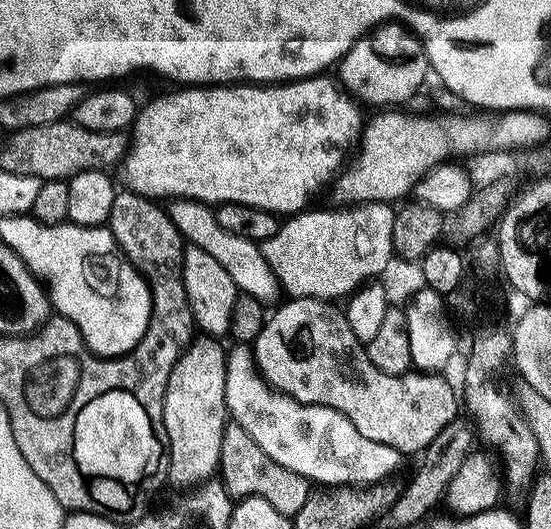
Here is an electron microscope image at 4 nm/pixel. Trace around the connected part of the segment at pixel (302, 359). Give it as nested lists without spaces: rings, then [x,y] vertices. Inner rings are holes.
[[[293,298],[285,303],[276,315],[273,313],[267,319],[263,332],[254,343],[256,369],[273,391],[285,394],[303,406],[334,408],[345,414],[366,440],[386,444],[405,456],[419,455],[427,450],[441,432],[456,421],[462,406],[457,391],[456,394],[452,391],[444,376],[423,372],[409,372],[402,376],[383,374],[374,368],[365,343],[354,336],[354,328],[350,328],[345,311],[341,307],[339,310],[339,305],[320,302],[317,298]]]

